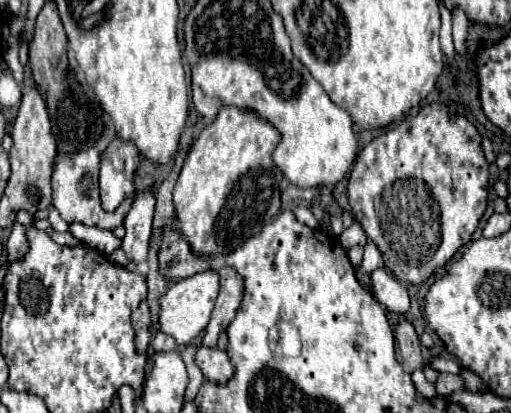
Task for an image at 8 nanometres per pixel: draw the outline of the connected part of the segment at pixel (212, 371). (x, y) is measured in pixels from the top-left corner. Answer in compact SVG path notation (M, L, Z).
M198 347L196 351L196 365L200 367L202 375L218 385L224 385L232 379L234 367L230 365L230 359L226 351L220 349L208 349L208 347Z

